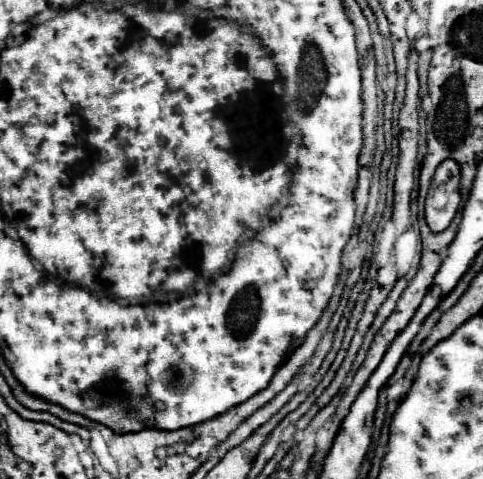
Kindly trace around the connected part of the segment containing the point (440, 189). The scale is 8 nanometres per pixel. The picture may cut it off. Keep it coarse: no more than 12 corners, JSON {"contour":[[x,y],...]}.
{"contour":[[457,160],[437,166],[431,180],[425,218],[443,232],[455,218],[459,194]]}

